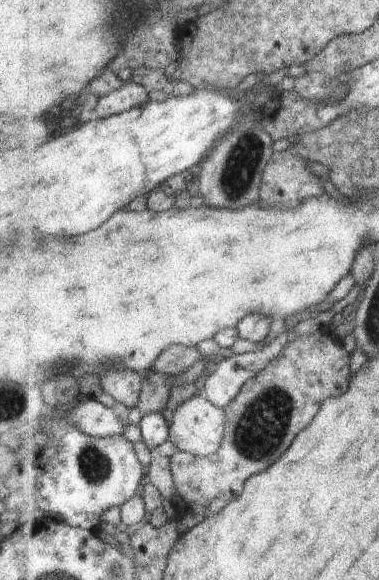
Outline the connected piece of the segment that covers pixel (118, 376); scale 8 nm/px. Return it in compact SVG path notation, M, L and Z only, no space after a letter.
M113 371L102 378L105 391L124 404L131 411L138 409L142 396L146 374L133 371Z

